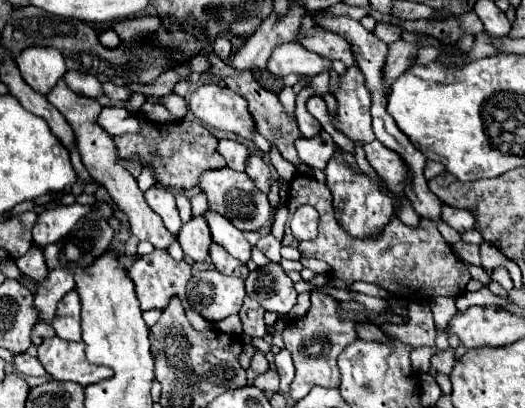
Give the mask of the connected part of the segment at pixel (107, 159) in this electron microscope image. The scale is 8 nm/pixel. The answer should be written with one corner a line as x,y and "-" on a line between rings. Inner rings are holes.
58,80
58,84
54,86
54,90
48,94
48,102
52,106
56,106
64,118
68,120
68,124
72,126
74,134
76,134
76,142
78,142
78,150
80,150
80,156
82,156
82,162
84,166
88,168
90,176
94,180
98,180
106,190
108,194
112,196
112,202
128,216
128,222
130,222
130,230
132,230
132,236
136,236
138,240
148,240
154,248
160,248
160,250
166,250
174,240
176,236
172,236
160,216
156,212
152,212
144,200
144,194
142,190
138,188
134,176
122,166
122,162
118,160
118,154
116,154
116,146
112,142
112,136
108,132
104,132
98,124
96,124
96,118
102,110
102,106
92,100
92,98
86,98
86,96
78,96
74,94
66,84
64,80

